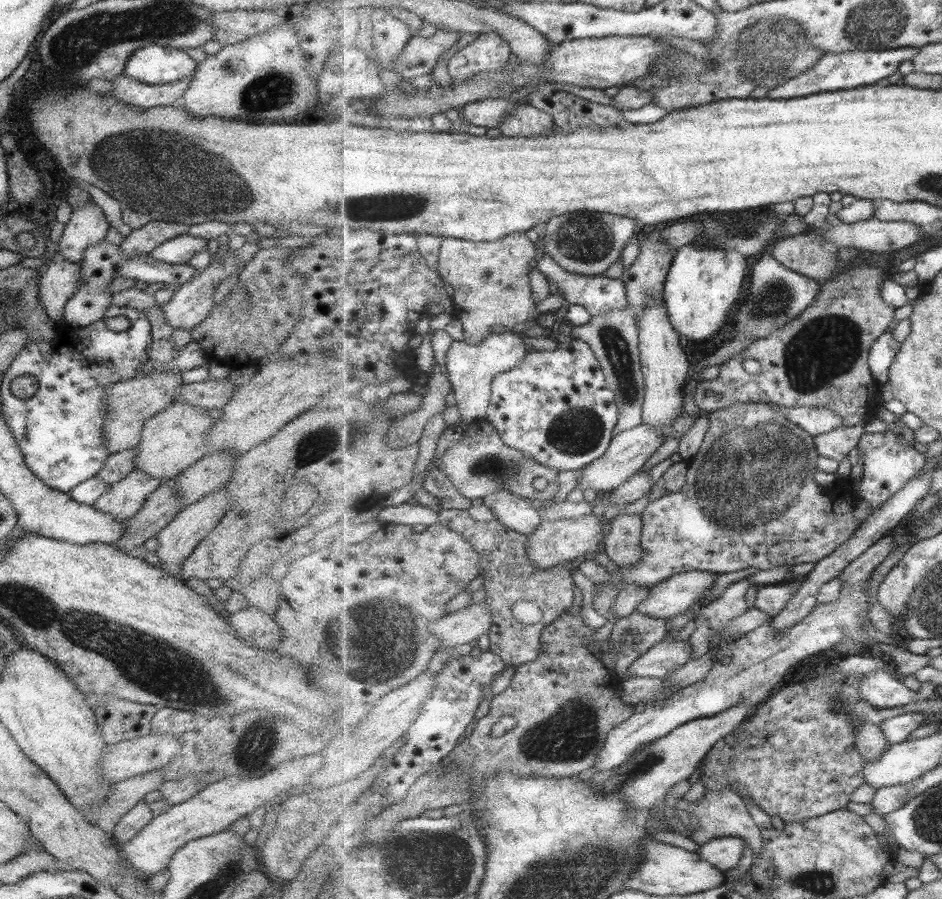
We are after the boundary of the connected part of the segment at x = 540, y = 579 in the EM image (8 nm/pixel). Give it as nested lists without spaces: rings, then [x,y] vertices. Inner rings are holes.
[[[442,509],[439,512],[441,523],[450,526],[452,530],[466,536],[482,556],[482,574],[487,589],[488,604],[494,610],[493,630],[489,634],[491,651],[499,654],[509,665],[528,664],[538,660],[542,654],[543,631],[556,623],[564,612],[569,612],[574,604],[576,582],[572,570],[562,566],[556,568],[540,568],[530,560],[528,543],[530,535],[508,529],[505,524],[496,521],[478,521],[468,510]],[[520,600],[530,600],[542,610],[542,620],[537,624],[522,624],[514,616],[514,604]]]

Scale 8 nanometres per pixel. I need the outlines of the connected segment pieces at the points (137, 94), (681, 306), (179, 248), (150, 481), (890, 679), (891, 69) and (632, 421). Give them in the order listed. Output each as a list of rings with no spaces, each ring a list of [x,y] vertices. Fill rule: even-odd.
[[[122,74],[116,78],[118,79],[116,85],[106,95],[112,96],[112,98],[116,98],[128,106],[138,108],[138,110],[168,105],[175,106],[184,95],[184,91],[188,89],[192,75],[194,74],[166,84],[146,85]]]
[[[688,244],[677,253],[664,292],[668,314],[675,330],[686,339],[704,342],[730,322],[730,314],[743,296],[748,260],[740,250],[722,250],[720,246]]]
[[[186,233],[160,244],[149,255],[160,262],[182,264],[188,263],[195,254],[206,250],[207,246],[208,240]]]
[[[134,469],[125,479],[109,488],[96,499],[94,508],[110,513],[118,522],[133,517],[144,505],[148,495],[154,493],[164,479],[153,478],[142,470]]]
[[[886,670],[868,673],[860,683],[860,690],[870,704],[881,709],[896,708],[920,700],[919,690],[911,690],[904,685],[903,678],[899,678],[899,675],[894,676],[894,673]]]
[[[922,47],[897,48],[892,50],[865,51],[854,50],[843,53],[828,53],[822,60],[799,77],[779,85],[768,92],[774,100],[802,98],[823,92],[834,92],[837,90],[850,90],[863,86],[886,83],[886,79],[892,74],[899,72],[900,64],[904,60],[914,60],[922,51]]]
[[[629,309],[598,315],[588,324],[581,327],[575,326],[573,336],[591,345],[590,348],[596,352],[597,358],[601,361],[611,389],[616,391],[622,412],[618,426],[619,432],[643,425],[648,390],[647,376],[643,372],[641,359],[641,329],[636,315]]]

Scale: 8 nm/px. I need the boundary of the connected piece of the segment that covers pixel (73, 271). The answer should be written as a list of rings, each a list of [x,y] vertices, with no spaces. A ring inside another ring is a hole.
[[[56,252],[48,262],[48,269],[43,271],[38,280],[40,303],[55,321],[62,320],[65,304],[80,288],[78,280],[82,280],[80,263],[68,261]]]

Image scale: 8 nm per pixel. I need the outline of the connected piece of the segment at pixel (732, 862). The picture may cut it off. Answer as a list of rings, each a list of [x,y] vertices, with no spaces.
[[[722,837],[713,839],[702,846],[699,854],[713,866],[726,872],[738,868],[749,846],[739,837]]]

